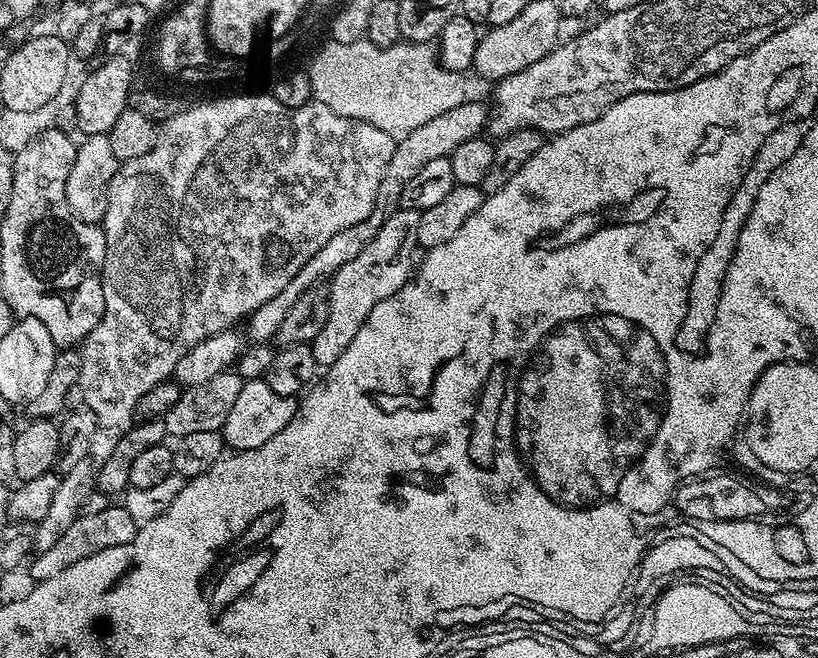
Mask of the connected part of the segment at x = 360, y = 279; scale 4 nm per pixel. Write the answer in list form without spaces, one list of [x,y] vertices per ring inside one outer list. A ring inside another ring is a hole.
[[[400,208],[390,218],[386,218],[378,234],[366,242],[366,250],[362,250],[358,258],[346,262],[342,270],[330,277],[330,285],[327,287],[330,314],[326,314],[326,326],[318,330],[318,338],[311,342],[317,365],[327,366],[338,362],[338,358],[342,358],[346,351],[346,346],[354,342],[354,334],[362,330],[362,322],[366,322],[370,310],[374,310],[378,302],[390,298],[390,294],[402,290],[406,281],[411,280],[414,261],[418,256],[419,221],[420,213]]]

